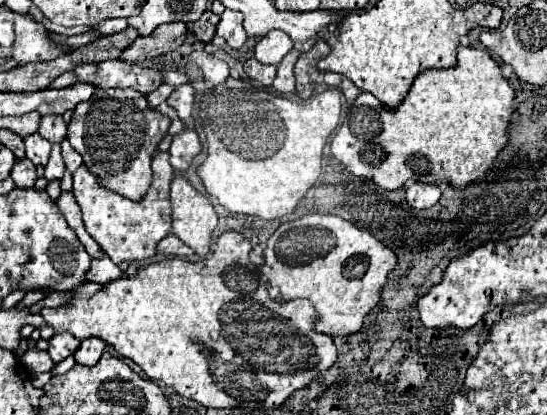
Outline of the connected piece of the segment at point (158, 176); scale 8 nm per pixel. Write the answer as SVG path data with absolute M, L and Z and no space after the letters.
M156 151L152 157L152 183L148 193L144 195L142 203L136 203L132 199L124 199L122 195L116 195L114 191L108 191L96 175L88 171L88 167L80 165L74 173L74 187L72 193L82 209L84 215L84 227L100 243L100 247L106 251L106 255L120 265L122 261L134 261L134 259L148 259L156 253L156 243L170 233L170 179L174 175L174 167L170 165L168 151Z

